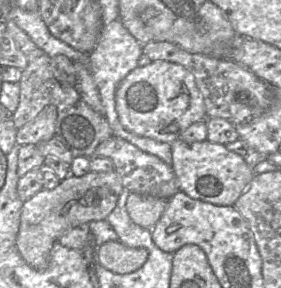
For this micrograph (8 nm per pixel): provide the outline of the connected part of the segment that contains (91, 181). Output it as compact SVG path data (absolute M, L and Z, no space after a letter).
M90 171L80 177L71 174L55 189L39 191L22 206L16 239L20 255L32 268L45 270L50 264L52 248L63 233L80 224L106 220L123 189L122 178L116 171Z

